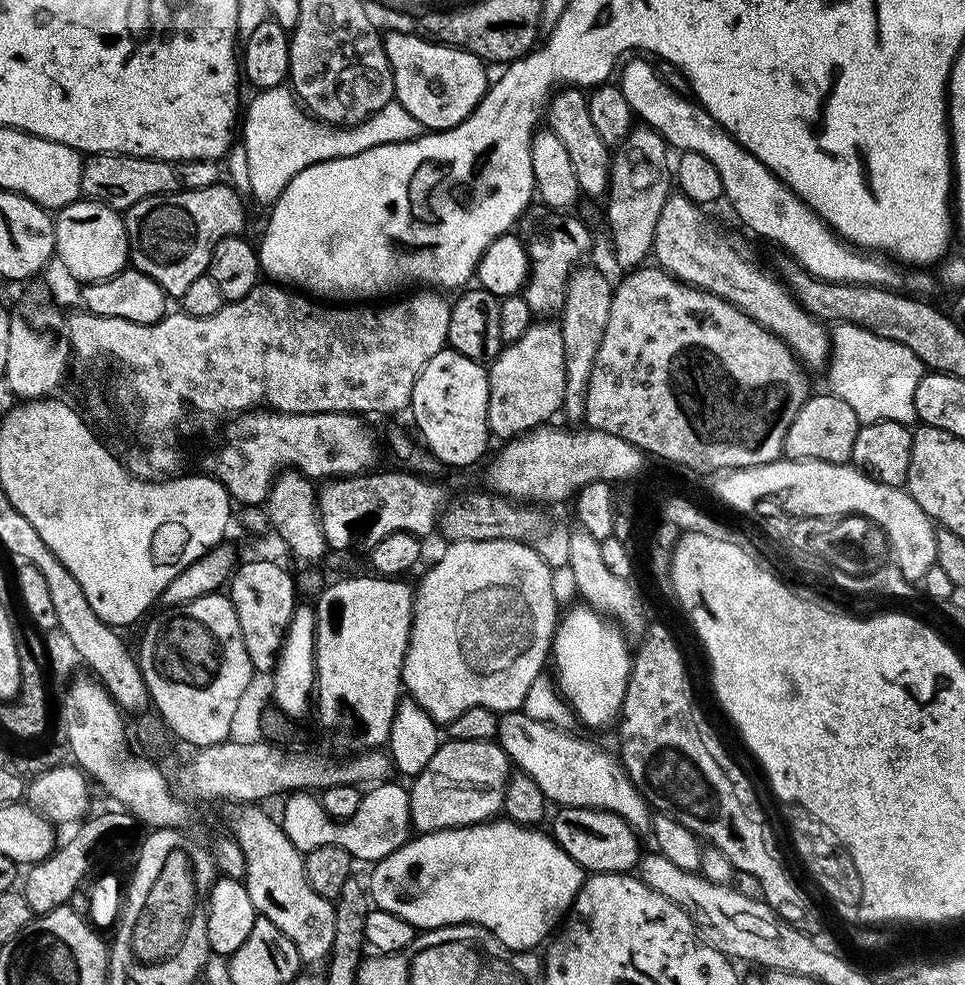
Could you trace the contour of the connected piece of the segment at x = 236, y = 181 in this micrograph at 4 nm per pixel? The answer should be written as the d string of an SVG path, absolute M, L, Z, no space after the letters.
M289 85L261 89L255 95L256 102L249 106L246 120L242 122L244 148L236 146L229 151L226 157L226 176L237 192L247 193L249 184L255 198L266 204L275 203L289 182L310 165L336 160L338 157L352 157L378 145L416 140L424 132L418 120L411 118L395 100L376 111L370 119L347 128L326 124L310 115Z

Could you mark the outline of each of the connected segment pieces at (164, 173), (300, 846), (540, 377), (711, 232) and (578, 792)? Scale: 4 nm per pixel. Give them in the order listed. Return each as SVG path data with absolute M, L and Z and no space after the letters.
M98 152L83 161L81 193L117 210L133 208L147 196L163 196L181 187L177 169L169 161L145 156L121 156L118 152Z
M402 786L397 792L388 792L384 796L384 820L372 820L376 816L374 809L368 802L361 803L360 810L343 822L328 815L320 805L319 799L307 791L301 790L289 795L284 804L284 820L282 827L290 842L302 853L314 850L318 846L333 844L342 846L350 853L353 861L370 860L377 862L398 850L410 839L413 831L410 818L410 802L408 801L408 788Z
M534 322L522 338L513 344L505 344L488 368L488 431L493 437L501 436L507 442L524 435L534 428L547 425L552 415L563 409L563 395L566 394L566 357L563 349L561 325Z
M672 194L668 198L650 245L654 258L656 254L655 263L683 284L691 284L742 309L754 322L787 342L805 369L823 369L830 359L830 332L825 321L811 316L779 275L771 276L742 249L735 248L731 238L714 221L707 220L704 212L701 205L685 196Z
M524 711L499 713L495 743L542 790L545 801L570 808L605 808L618 814L632 828L647 829L650 824L649 801L633 784L619 759L576 736L542 720L530 718Z

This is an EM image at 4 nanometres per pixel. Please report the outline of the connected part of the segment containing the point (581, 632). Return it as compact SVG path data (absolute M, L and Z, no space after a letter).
M587 606L572 608L568 613L559 617L556 625L556 636L552 640L550 653L551 663L556 663L555 683L558 691L564 697L569 709L584 724L592 728L600 728L617 719L620 715L620 708L624 704L624 695L628 685L628 676L632 673L632 656L625 633L609 617L601 615L595 609Z

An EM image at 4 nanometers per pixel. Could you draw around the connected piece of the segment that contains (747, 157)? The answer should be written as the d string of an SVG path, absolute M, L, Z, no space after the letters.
M640 59L644 60L632 60L618 72L618 86L622 94L626 94L626 102L630 102L633 117L658 133L669 149L677 153L702 154L702 158L707 158L722 177L723 199L728 200L733 214L754 235L785 248L791 259L820 280L835 284L869 284L875 288L903 290L908 294L928 294L924 292L930 291L934 285L931 271L909 270L883 255L861 250L840 239L817 212L810 210L810 206L793 194L787 184L758 162L758 158L743 148L701 104L672 89L657 72L657 65L648 61L651 59Z

